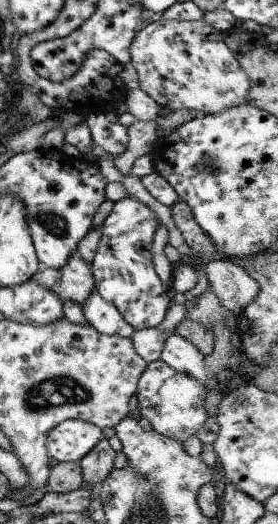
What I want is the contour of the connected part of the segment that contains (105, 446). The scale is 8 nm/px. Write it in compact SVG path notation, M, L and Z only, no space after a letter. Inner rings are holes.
M103 438L83 459L80 459L84 483L101 483L115 469L113 463L116 452L107 440Z

